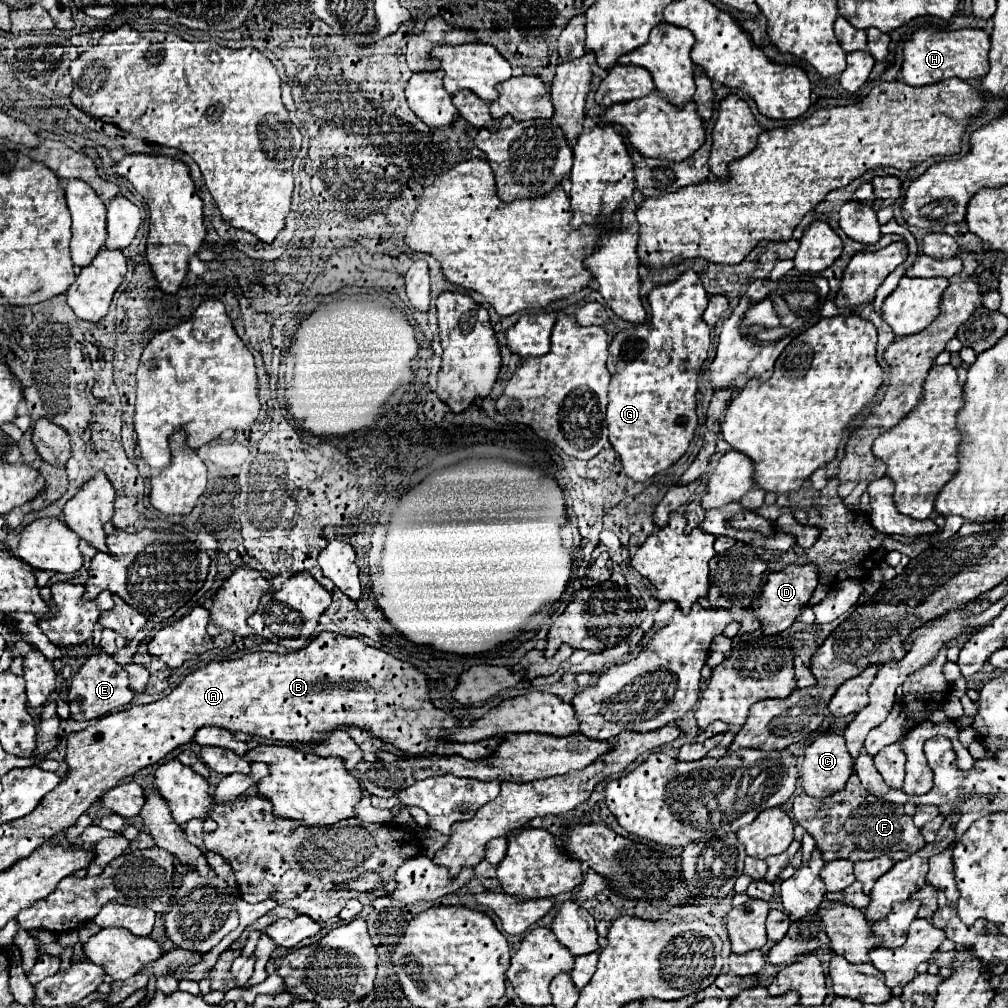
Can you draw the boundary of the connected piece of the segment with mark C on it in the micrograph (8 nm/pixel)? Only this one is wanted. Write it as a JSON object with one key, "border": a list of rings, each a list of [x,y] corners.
{"border":[[[824,734],[808,748],[802,762],[802,788],[808,796],[826,798],[842,790],[854,774],[854,760],[838,734]]]}

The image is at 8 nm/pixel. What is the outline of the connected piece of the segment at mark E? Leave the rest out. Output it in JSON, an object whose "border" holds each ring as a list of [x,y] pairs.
{"border":[[[96,654],[86,658],[80,672],[72,678],[72,688],[68,692],[68,704],[70,704],[70,718],[72,720],[96,720],[106,714],[116,712],[118,708],[130,704],[134,692],[128,686],[128,674],[126,670],[114,662],[108,654]]]}

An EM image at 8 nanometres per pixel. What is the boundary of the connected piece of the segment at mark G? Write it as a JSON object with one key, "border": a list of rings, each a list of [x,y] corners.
{"border":[[[686,270],[670,284],[656,286],[648,294],[648,304],[652,312],[650,320],[646,324],[632,326],[628,330],[620,330],[608,346],[610,352],[608,370],[612,374],[612,380],[610,380],[606,420],[608,420],[610,444],[616,450],[624,466],[624,472],[636,482],[644,482],[656,472],[666,470],[686,454],[688,444],[694,436],[694,428],[698,424],[698,416],[696,416],[698,374],[710,346],[710,328],[702,320],[702,314],[708,306],[708,294],[694,270]]]}

